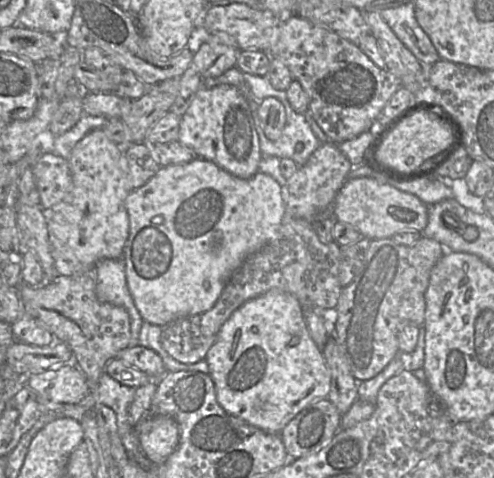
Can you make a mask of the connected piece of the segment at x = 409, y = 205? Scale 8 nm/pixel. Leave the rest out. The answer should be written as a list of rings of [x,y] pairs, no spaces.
[[[355,177],[344,182],[336,193],[331,208],[336,221],[353,225],[362,237],[372,240],[391,238],[402,230],[422,231],[428,222],[429,205],[413,194],[374,178]]]

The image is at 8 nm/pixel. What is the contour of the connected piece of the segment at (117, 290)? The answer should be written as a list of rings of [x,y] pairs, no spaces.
[[[121,259],[100,260],[94,266],[93,276],[97,298],[102,302],[122,307],[127,311],[131,332],[129,345],[137,345],[144,320],[129,292],[123,261]]]

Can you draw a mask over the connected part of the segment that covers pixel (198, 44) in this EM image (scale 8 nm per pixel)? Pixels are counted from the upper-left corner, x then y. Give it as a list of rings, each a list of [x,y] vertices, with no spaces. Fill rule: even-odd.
[[[199,27],[187,48],[194,52],[194,56],[189,68],[178,78],[178,98],[189,100],[203,88],[206,79],[220,76],[236,67],[239,51],[210,39],[207,32]]]

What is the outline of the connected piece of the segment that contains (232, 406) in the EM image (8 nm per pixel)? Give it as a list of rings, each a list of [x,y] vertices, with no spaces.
[[[281,290],[268,291],[238,307],[220,328],[215,342],[206,354],[205,361],[209,367],[208,374],[215,385],[217,402],[224,411],[268,433],[279,434],[298,413],[311,403],[327,398],[330,391],[331,372],[324,359],[322,348],[311,338],[304,318],[304,310],[293,294]]]

